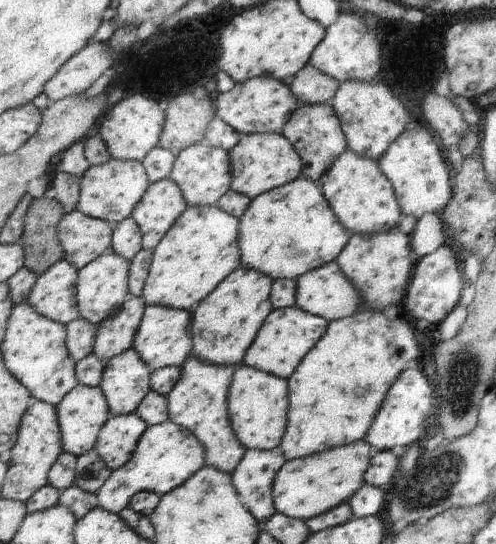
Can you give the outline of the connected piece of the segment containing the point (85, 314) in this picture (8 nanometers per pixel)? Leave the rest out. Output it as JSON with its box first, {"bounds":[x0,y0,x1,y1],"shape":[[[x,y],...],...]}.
{"bounds":[76,249,131,326],"shape":[[[110,249],[79,270],[76,298],[80,307],[80,317],[99,326],[123,307],[123,304],[131,298],[130,263],[121,254]]]}

